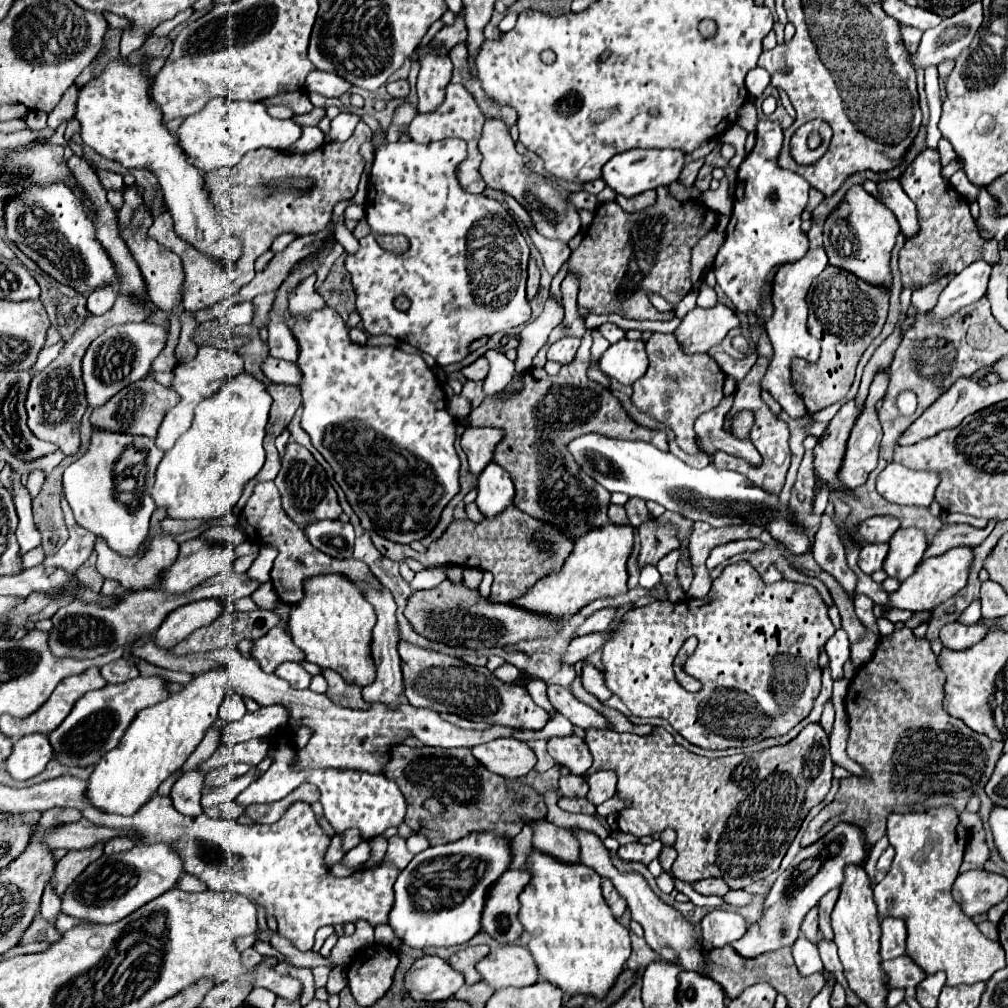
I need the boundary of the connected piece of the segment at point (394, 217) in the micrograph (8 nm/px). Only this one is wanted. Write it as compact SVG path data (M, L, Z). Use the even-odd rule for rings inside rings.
M443 139L443 141L435 141L435 143L427 143L427 145L421 145L421 143L415 143L415 141L397 141L397 143L389 143L389 145L381 145L377 149L377 155L375 155L375 175L373 175L373 169L371 169L371 177L369 177L369 193L367 193L367 201L365 201L365 215L367 215L367 223L371 227L371 233L367 237L363 237L359 241L359 249L351 255L347 255L345 259L345 269L351 273L351 283L353 283L353 289L355 289L355 295L357 295L357 301L355 301L355 307L361 315L361 321L363 321L363 329L371 335L391 335L399 341L405 341L413 347L417 347L419 351L423 353L429 353L439 367L447 367L447 365L453 365L453 363L459 363L463 361L471 351L469 351L469 345L481 337L491 337L499 331L505 331L509 327L519 327L523 323L529 321L531 317L531 307L529 307L529 301L525 297L525 281L527 281L527 259L529 259L529 247L527 247L527 241L525 237L521 235L515 219L509 215L509 211L495 199L489 199L485 195L471 195L471 193L465 193L457 181L457 167L465 161L467 157L467 145L459 139ZM395 233L401 233L409 239L409 251L407 253L389 253L389 251L383 251L379 247L379 243L375 241L375 235L395 235ZM469 261L471 265L475 261L481 261L481 277L471 277L469 275ZM397 295L405 295L409 301L411 301L411 307L409 311L397 311L395 305L393 305L393 299Z

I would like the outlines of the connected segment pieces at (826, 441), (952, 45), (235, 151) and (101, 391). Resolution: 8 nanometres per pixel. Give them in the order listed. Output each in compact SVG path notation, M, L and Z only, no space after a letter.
M855 399L847 401L833 417L827 433L819 439L819 445L815 447L815 475L823 479L831 489L837 489L843 493L851 493L851 491L839 481L839 471L843 465L849 433L857 417L861 415L861 411L863 411L863 405L857 405Z
M975 3L953 17L943 19L935 29L923 33L917 55L911 55L915 67L939 65L945 59L955 59L973 41L973 35L983 23L983 7Z
M211 99L203 111L191 115L177 129L177 141L189 161L203 173L211 173L221 167L235 167L249 149L269 147L269 149L287 149L295 143L301 133L301 127L291 119L279 121L273 119L263 101L229 101L229 99Z
M125 323L107 327L87 349L83 357L83 381L87 389L87 401L91 407L99 407L109 401L123 387L143 379L151 371L153 359L163 351L167 343L167 331L163 325L143 323Z

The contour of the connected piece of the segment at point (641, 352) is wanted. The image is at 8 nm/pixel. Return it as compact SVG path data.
M621 339L619 343L611 345L603 357L599 359L599 369L609 375L611 379L631 385L647 371L647 353L643 341L629 341Z

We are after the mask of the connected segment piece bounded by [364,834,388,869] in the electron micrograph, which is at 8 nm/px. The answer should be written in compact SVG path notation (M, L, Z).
M383 834L373 837L368 842L371 847L371 856L364 863L364 869L380 864L388 847L388 840Z

